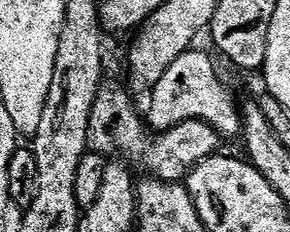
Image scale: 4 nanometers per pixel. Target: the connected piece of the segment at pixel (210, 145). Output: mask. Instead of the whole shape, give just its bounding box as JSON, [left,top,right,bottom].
[87,77,222,184]

